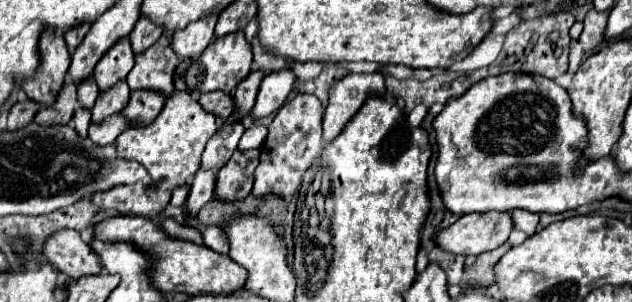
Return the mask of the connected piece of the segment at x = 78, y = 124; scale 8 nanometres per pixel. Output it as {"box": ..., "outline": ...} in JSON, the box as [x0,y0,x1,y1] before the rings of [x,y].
{"box":[72,108,90,138],"outline":[[[78,108],[78,112],[74,112],[72,124],[74,124],[74,128],[78,130],[78,134],[80,134],[82,138],[84,138],[84,136],[88,136],[88,124],[90,124],[90,110],[88,110],[88,108]]]}

